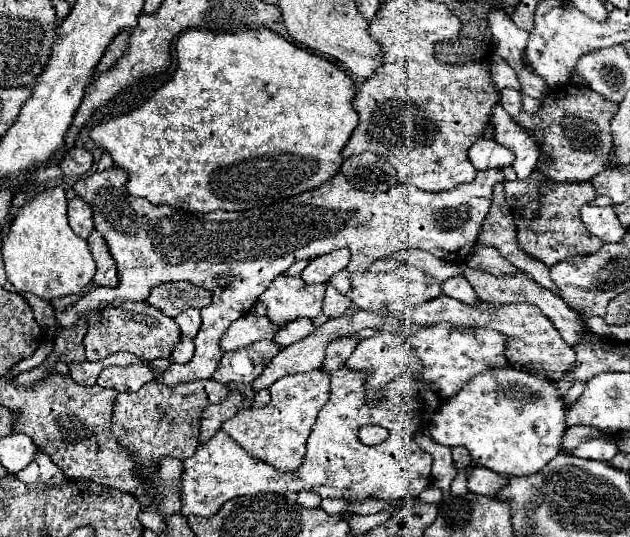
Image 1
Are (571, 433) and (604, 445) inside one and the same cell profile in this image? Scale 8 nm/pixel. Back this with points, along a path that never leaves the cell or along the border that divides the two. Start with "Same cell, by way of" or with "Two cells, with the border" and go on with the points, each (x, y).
Two cells, with the border (571, 454), (573, 450), (576, 450), (576, 447), (588, 443), (588, 441), (603, 434)

